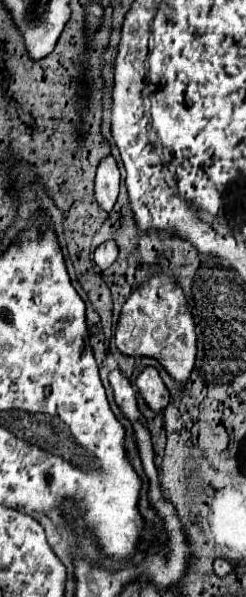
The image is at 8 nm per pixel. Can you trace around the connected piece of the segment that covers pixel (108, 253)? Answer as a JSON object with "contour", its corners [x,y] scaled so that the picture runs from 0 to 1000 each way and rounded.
{"contour":[[[435,402],[435,405],[419,405],[419,409],[402,409],[402,412],[386,415],[378,436],[386,436],[386,442],[394,442],[411,452],[435,452],[435,449],[476,436],[476,429],[484,429],[484,412],[476,412],[476,405],[467,405],[467,402]]]}

